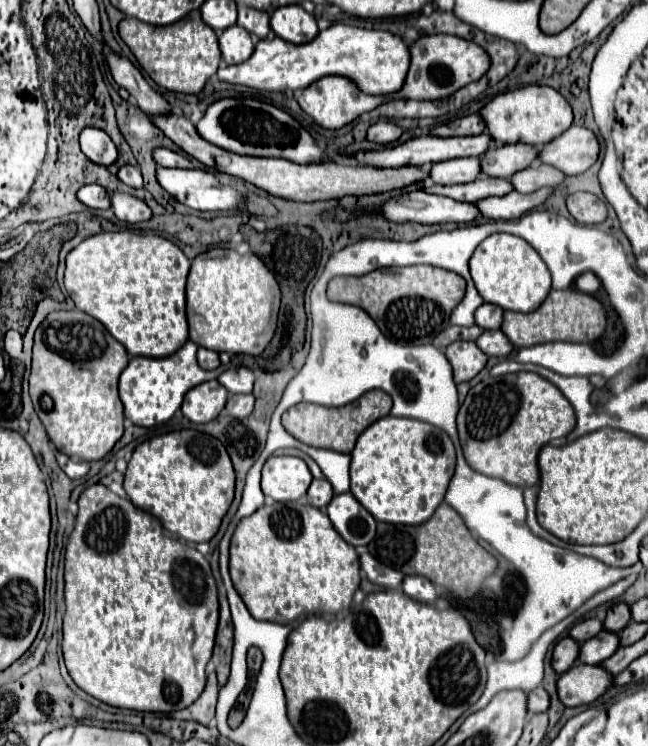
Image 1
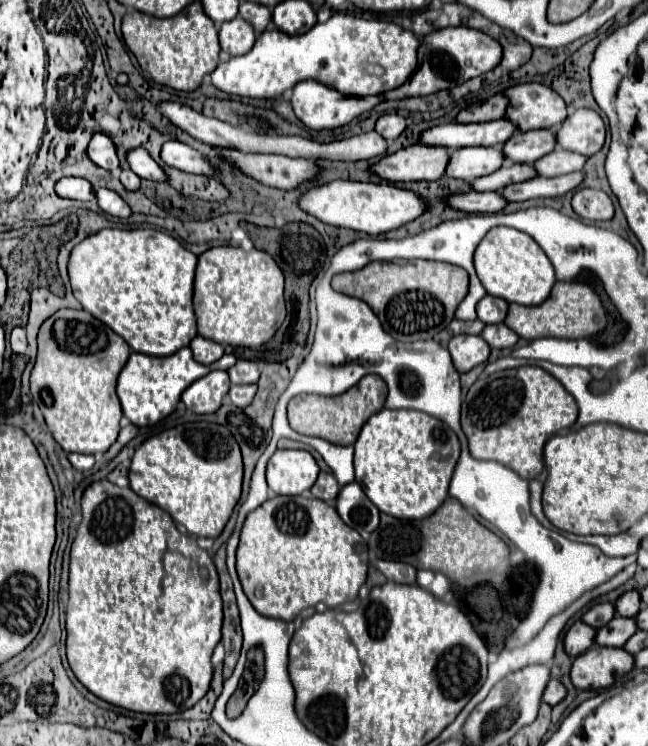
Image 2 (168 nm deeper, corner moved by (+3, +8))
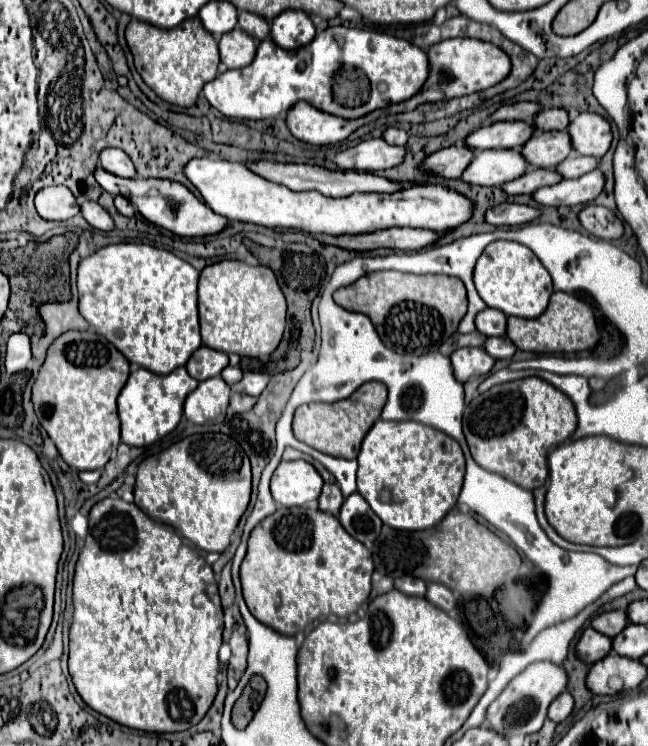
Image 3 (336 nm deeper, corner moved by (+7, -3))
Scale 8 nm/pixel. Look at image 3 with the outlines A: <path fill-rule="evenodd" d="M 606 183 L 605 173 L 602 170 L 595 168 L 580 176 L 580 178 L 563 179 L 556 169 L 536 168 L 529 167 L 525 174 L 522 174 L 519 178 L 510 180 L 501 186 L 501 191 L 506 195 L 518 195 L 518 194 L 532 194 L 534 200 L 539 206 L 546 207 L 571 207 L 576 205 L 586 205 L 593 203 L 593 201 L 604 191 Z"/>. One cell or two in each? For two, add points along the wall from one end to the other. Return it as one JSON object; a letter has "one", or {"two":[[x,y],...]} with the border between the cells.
{"A":{"two":[[562,179],[552,185],[540,187],[533,195]]}}

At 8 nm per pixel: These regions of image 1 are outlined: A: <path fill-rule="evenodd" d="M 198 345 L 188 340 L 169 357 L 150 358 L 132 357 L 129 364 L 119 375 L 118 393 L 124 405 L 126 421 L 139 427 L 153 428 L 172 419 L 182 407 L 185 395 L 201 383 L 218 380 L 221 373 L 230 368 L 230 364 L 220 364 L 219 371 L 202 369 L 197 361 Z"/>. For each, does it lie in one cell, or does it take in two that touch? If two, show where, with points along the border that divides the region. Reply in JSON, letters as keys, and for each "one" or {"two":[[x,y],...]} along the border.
{"A":"one"}

